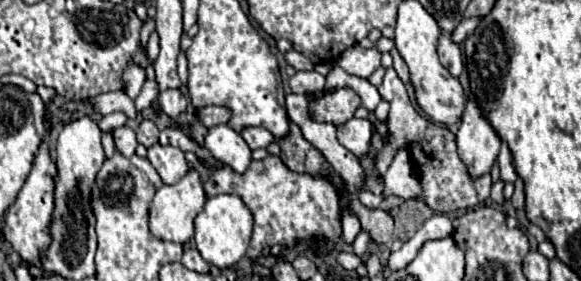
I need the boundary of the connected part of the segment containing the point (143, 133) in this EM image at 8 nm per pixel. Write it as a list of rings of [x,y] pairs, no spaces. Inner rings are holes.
[[[141,120],[139,124],[139,130],[137,130],[137,140],[143,144],[143,146],[153,146],[159,138],[159,128],[155,126],[153,120]]]

